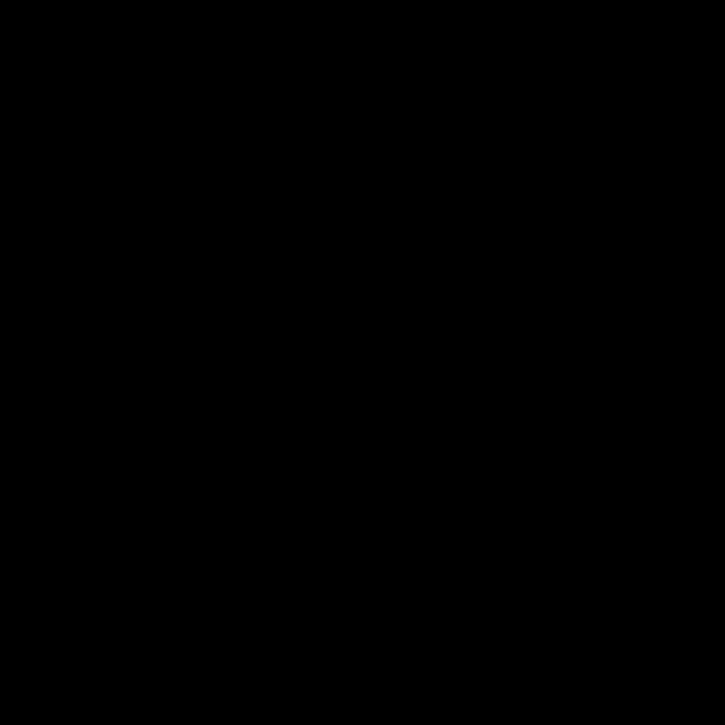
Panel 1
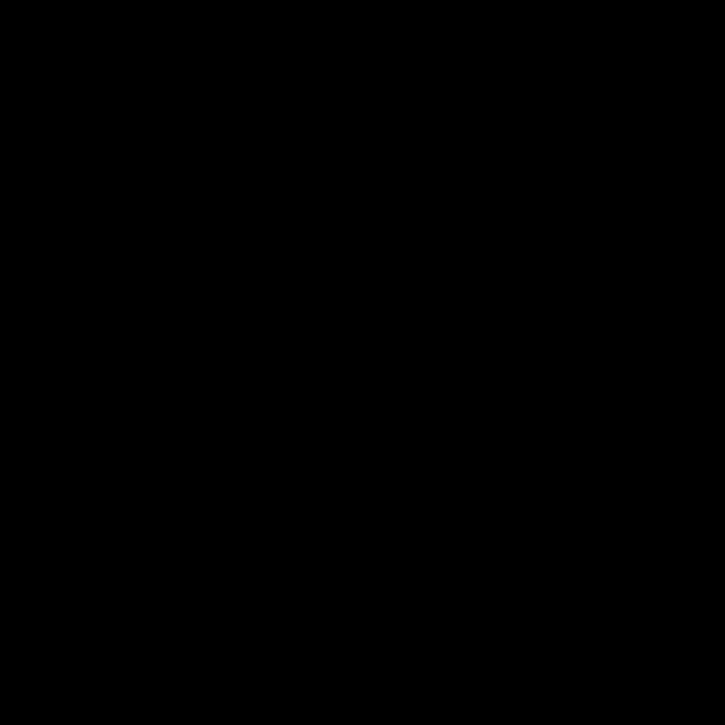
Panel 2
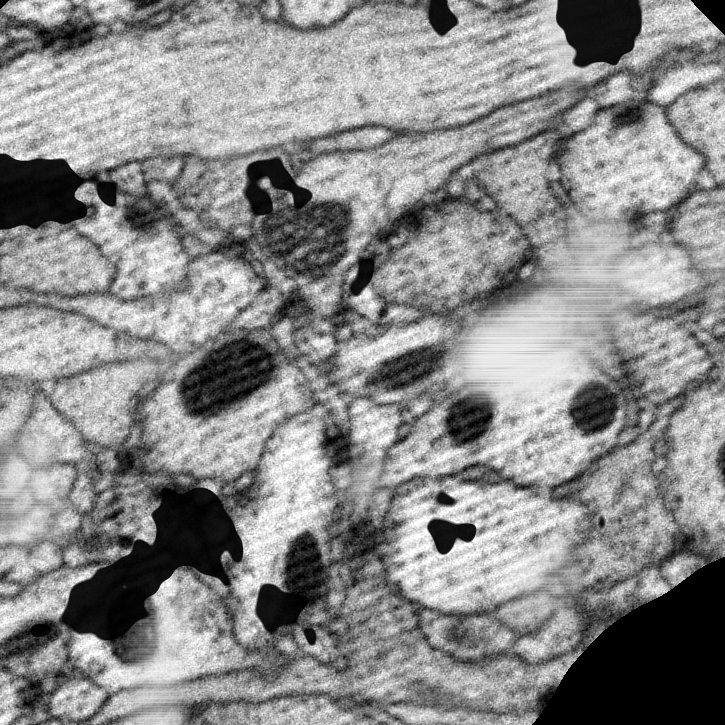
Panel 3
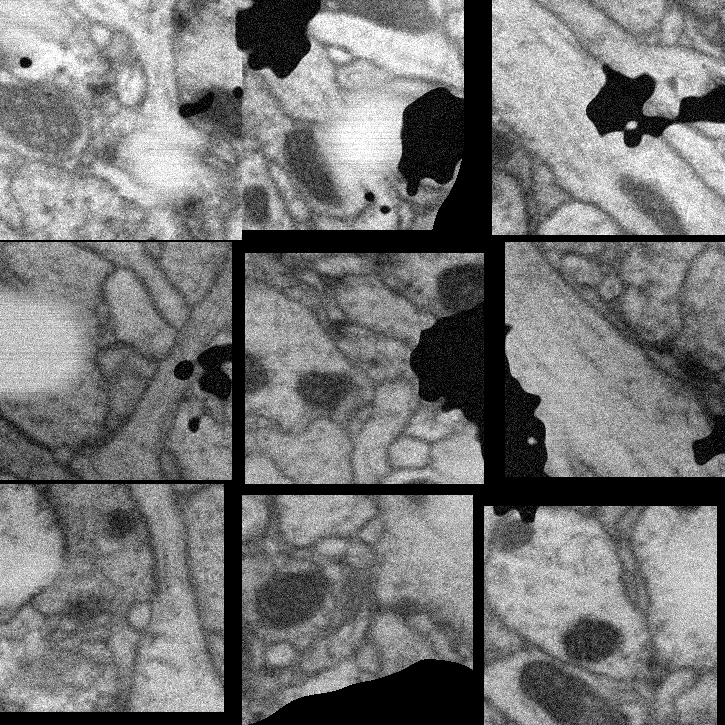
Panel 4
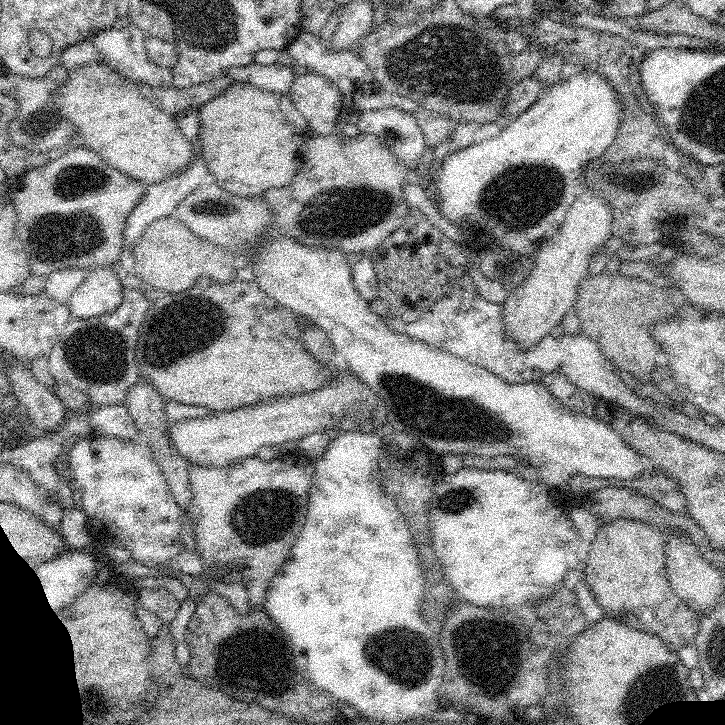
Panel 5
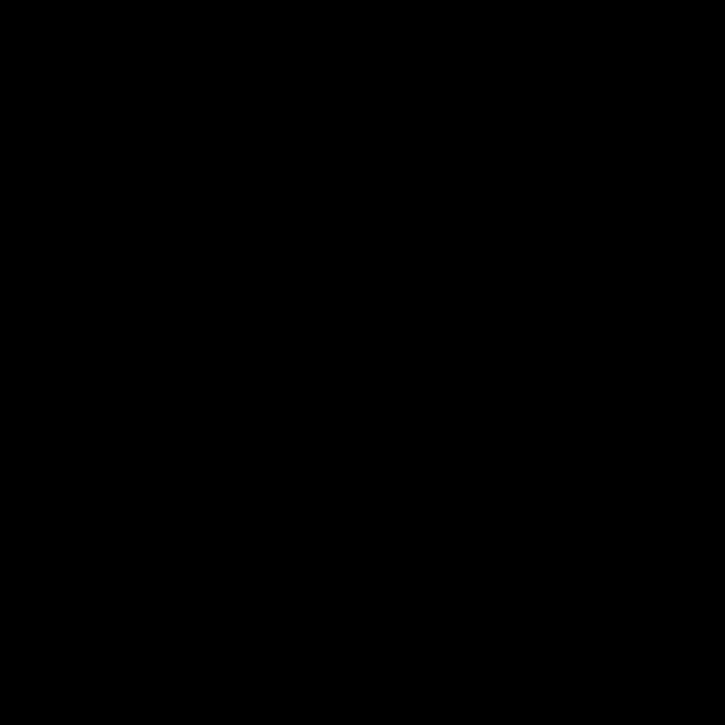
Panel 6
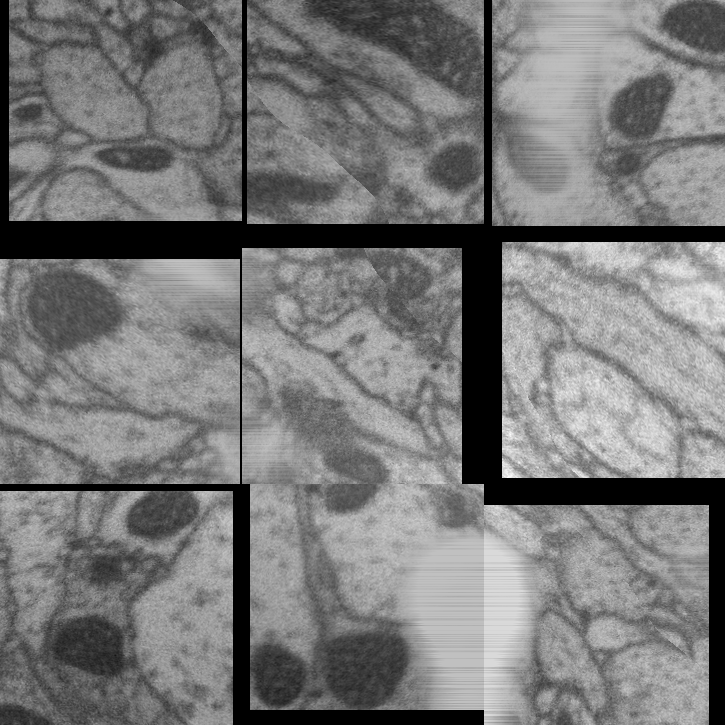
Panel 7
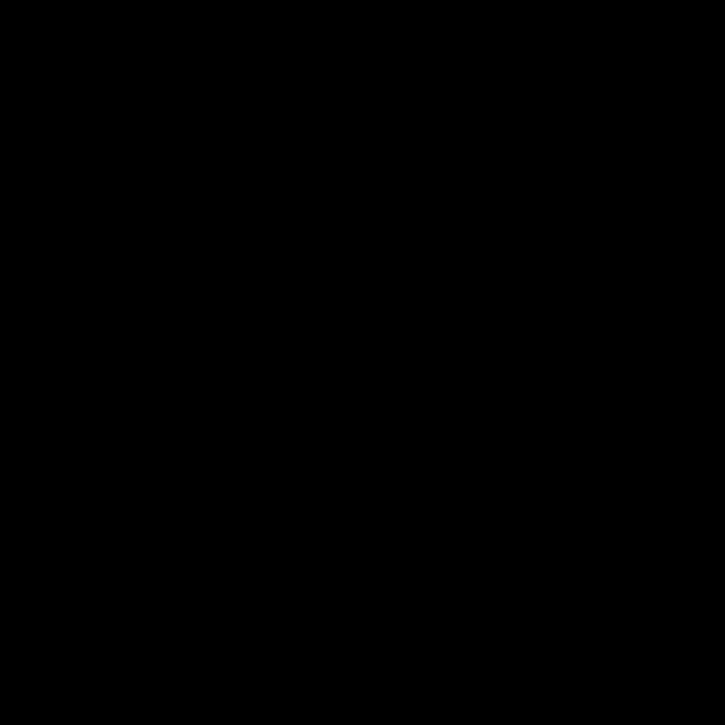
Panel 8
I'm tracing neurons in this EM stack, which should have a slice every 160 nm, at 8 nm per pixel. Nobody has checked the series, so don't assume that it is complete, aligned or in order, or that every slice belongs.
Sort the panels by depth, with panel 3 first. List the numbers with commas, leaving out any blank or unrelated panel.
3, 4, 7, 5

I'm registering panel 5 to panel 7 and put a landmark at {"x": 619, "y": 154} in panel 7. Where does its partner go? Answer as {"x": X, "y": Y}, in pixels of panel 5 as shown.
{"x": 718, "y": 158}

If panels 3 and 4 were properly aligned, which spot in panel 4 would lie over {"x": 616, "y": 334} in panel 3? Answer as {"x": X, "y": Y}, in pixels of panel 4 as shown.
{"x": 192, "y": 288}

